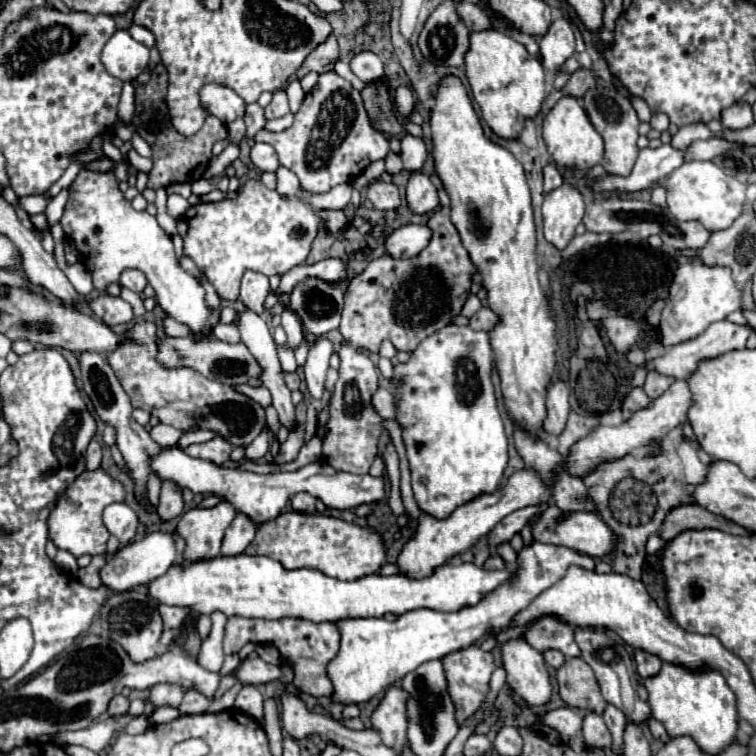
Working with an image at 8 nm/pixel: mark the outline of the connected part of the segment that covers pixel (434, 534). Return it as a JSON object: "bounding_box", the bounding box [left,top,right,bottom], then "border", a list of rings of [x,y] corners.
{"bounding_box":[386,419,550,579],"border":[[[396,419],[386,421],[386,429],[390,431],[392,443],[398,451],[400,457],[400,471],[402,471],[402,481],[400,481],[400,489],[402,489],[402,501],[406,507],[406,513],[416,521],[416,533],[414,537],[404,545],[402,553],[398,555],[398,569],[402,575],[410,577],[410,579],[424,579],[430,577],[438,567],[442,567],[446,561],[450,561],[450,557],[456,557],[464,551],[468,551],[478,539],[486,537],[498,521],[502,521],[508,513],[528,507],[528,505],[542,505],[550,501],[550,489],[538,479],[538,475],[534,475],[534,471],[530,469],[522,469],[518,473],[514,473],[508,479],[508,485],[504,489],[498,489],[496,493],[490,495],[480,495],[476,499],[472,499],[470,503],[460,505],[448,519],[436,519],[432,515],[426,515],[418,509],[416,499],[412,495],[412,487],[410,487],[410,469],[408,469],[408,459],[406,459],[406,447],[404,447],[404,439],[402,439],[402,429],[398,427]]]}

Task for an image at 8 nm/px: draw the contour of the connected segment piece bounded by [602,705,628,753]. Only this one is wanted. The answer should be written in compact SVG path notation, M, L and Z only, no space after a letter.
M608 705L606 709L604 709L604 715L602 715L602 719L604 719L604 723L606 723L606 727L610 729L610 733L612 733L612 751L616 751L616 753L622 753L622 735L624 735L624 727L626 727L626 717L624 717L624 713L620 711L620 709L616 709L614 705Z

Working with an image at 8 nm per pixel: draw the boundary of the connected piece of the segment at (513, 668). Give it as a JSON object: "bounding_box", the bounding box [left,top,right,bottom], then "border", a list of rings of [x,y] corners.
{"bounding_box":[502,637,552,705],"border":[[[522,637],[502,645],[502,665],[508,673],[506,683],[528,705],[546,705],[550,701],[552,683],[544,657]]]}

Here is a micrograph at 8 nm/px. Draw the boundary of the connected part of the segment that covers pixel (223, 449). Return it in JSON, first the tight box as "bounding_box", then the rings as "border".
{"bounding_box":[184,439,230,465],"border":[[[210,439],[206,443],[198,443],[198,445],[190,445],[184,449],[186,455],[190,457],[196,457],[196,459],[206,459],[206,461],[212,461],[216,465],[224,465],[230,457],[230,443],[226,443],[224,439]]]}

